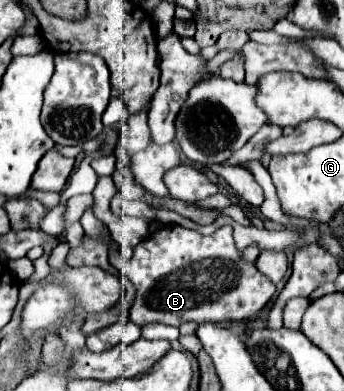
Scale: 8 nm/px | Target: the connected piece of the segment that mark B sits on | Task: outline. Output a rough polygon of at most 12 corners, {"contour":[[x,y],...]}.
{"contour":[[165,226],[123,272],[131,322],[229,322],[275,284],[233,226]]}

